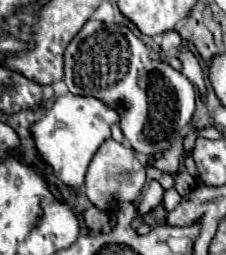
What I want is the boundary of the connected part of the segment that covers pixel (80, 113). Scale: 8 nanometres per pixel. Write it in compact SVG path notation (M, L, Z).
M66 94L62 98L56 98L52 108L42 116L42 120L32 126L32 136L38 152L54 168L58 178L68 180L70 186L82 188L84 174L94 152L106 138L110 138L108 126L116 122L118 122L118 112L108 108L102 100L96 100L92 96Z

